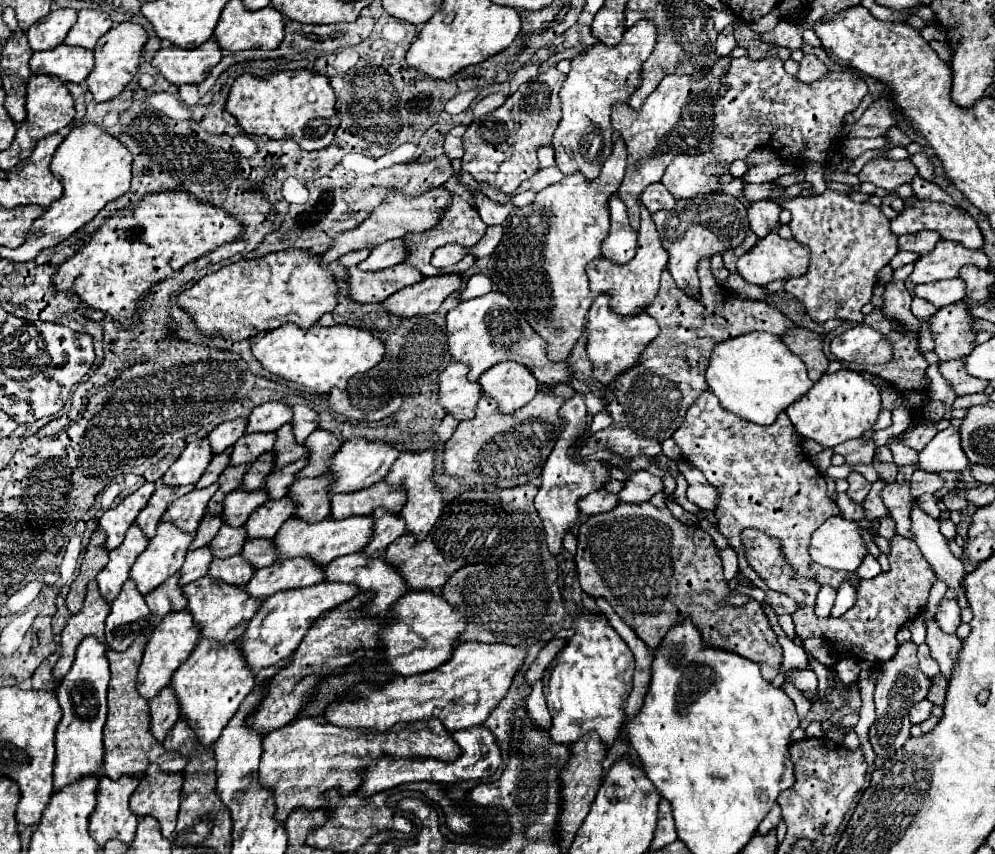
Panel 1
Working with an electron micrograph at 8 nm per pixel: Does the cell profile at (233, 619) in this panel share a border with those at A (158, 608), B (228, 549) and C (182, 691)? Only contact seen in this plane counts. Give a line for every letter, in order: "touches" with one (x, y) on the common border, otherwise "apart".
A: touches (185, 595)
B: apart
C: touches (210, 638)

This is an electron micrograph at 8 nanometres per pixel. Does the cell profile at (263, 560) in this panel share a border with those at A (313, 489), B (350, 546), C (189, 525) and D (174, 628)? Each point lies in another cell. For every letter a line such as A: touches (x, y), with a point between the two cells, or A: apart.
A: apart
B: touches (275, 548)
C: apart
D: apart

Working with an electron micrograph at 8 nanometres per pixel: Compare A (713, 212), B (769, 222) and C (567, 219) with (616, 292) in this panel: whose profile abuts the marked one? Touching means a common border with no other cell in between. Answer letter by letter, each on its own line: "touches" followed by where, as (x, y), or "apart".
A: touches (660, 240)
B: apart
C: touches (587, 276)

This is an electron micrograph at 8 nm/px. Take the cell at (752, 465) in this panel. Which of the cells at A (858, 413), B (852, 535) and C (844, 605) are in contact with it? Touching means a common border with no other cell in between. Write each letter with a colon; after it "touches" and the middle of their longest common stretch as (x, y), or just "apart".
A: touches (792, 425)
B: touches (822, 564)
C: touches (847, 584)

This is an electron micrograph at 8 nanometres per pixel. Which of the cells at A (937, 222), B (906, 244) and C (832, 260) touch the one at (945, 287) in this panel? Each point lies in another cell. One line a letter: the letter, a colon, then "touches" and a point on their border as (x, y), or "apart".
A: apart
B: apart
C: apart

